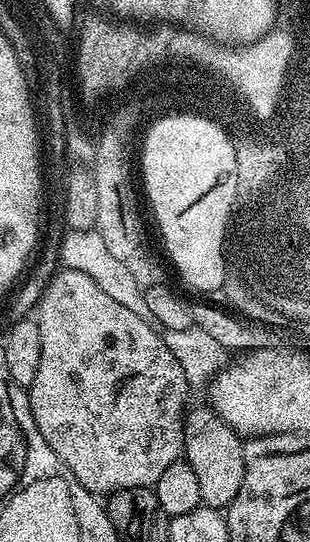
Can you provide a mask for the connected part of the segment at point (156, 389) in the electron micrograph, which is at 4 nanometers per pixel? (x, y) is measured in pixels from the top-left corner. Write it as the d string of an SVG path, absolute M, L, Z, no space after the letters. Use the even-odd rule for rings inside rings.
M63 268L57 269L49 286L45 288L34 317L38 324L38 332L42 336L42 360L38 360L38 372L34 376L34 384L26 388L26 393L30 412L34 416L34 424L38 424L38 432L42 432L42 440L46 440L54 456L58 456L58 460L62 460L62 464L70 468L72 477L79 480L94 495L107 496L126 488L155 487L158 476L162 476L162 472L166 472L170 464L181 461L184 453L184 416L189 405L188 393L190 393L186 372L182 372L182 364L174 360L174 352L166 348L163 333L152 322L142 320L142 316L130 312L130 308L118 304L107 292L102 292L102 288L98 288L98 284L94 284L94 280L86 276L86 272Z

